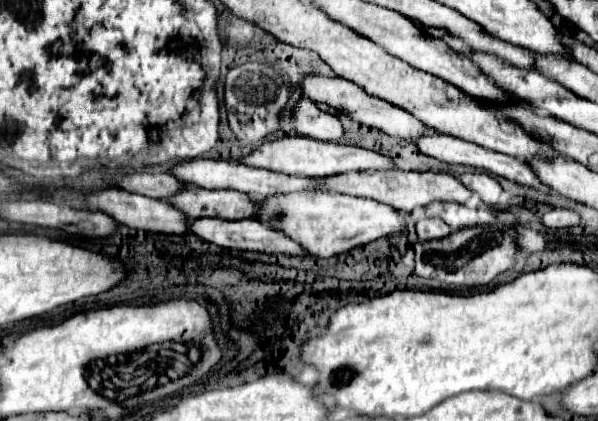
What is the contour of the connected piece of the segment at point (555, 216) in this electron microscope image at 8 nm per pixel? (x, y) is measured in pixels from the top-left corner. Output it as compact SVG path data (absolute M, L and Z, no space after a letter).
M550 209L550 217L542 217L542 225L550 229L562 229L562 227L572 227L578 223L578 215L574 211L566 209Z

